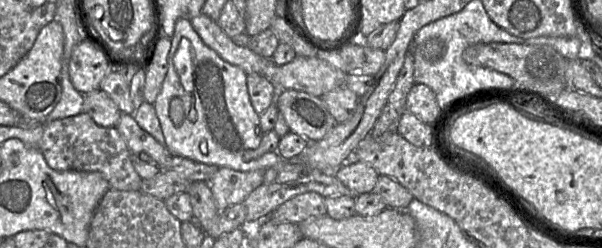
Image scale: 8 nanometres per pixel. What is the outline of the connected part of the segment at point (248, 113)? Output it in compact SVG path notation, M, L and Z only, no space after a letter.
M179 18L176 21L174 34L171 37L168 71L161 90L153 103L166 148L173 155L209 165L216 165L217 167L228 167L241 172L274 168L277 171L274 182L277 183L287 183L300 178L309 170L301 163L289 163L278 152L267 152L260 158L251 161L243 159L246 151L258 148L264 134L260 126L259 114L252 107L246 80L247 73L244 70L223 60L203 42L193 28L189 18Z

